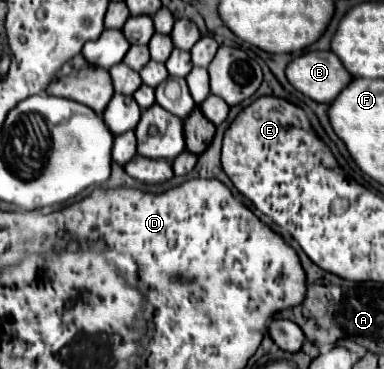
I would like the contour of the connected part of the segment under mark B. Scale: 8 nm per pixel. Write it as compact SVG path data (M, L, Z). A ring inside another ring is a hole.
M308 51L294 59L286 69L288 81L314 101L330 103L346 85L352 75L332 51Z

